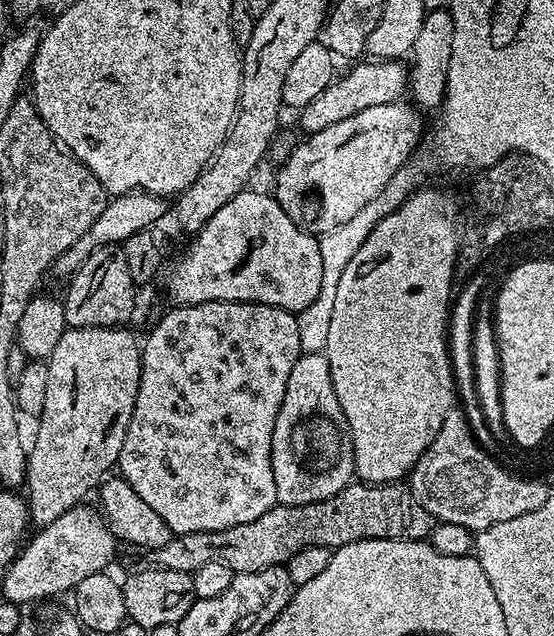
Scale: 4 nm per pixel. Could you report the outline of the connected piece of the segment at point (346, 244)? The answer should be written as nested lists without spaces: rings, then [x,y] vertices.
[[[416,150],[411,153],[410,159],[406,161],[387,181],[386,185],[375,198],[370,200],[358,213],[353,214],[346,222],[327,232],[320,233],[318,237],[319,249],[321,250],[322,274],[321,289],[312,305],[296,315],[298,322],[298,333],[300,335],[300,351],[307,355],[309,353],[322,353],[328,344],[329,325],[332,317],[333,301],[337,294],[337,285],[340,282],[341,274],[344,273],[349,261],[354,254],[364,245],[365,239],[380,224],[385,217],[396,211],[395,204],[399,205],[404,194],[410,193],[412,186],[418,181],[428,179],[430,173],[431,159],[424,150]]]

